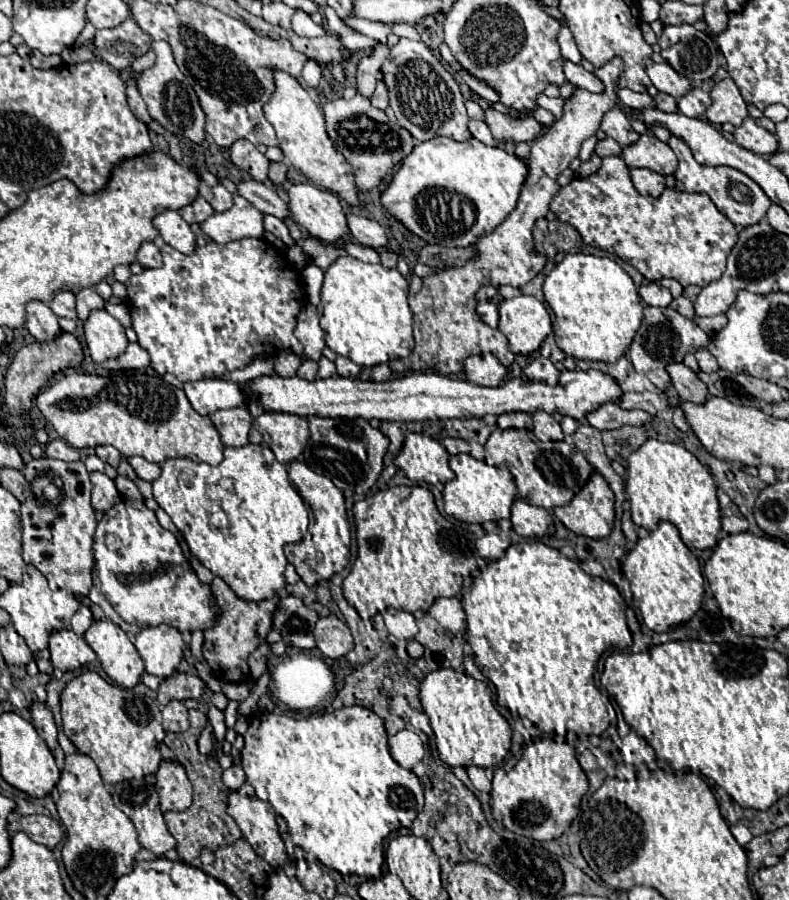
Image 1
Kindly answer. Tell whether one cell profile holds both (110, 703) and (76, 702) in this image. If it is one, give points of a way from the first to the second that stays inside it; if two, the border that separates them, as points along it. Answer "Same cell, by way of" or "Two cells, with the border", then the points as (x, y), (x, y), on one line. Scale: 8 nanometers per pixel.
Same cell, by way of (93, 703)

